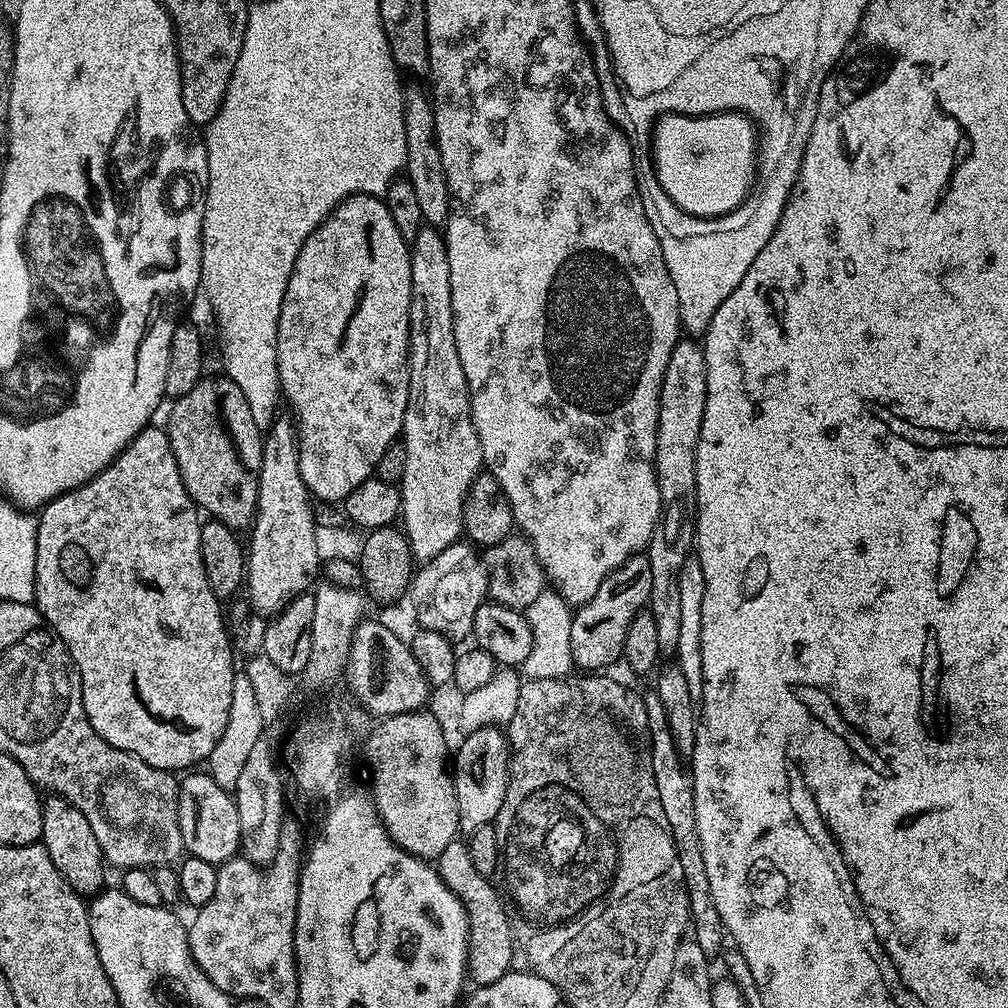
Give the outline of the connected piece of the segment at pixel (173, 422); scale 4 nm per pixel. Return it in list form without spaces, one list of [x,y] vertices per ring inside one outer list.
[[[208,376],[201,379],[189,394],[177,397],[172,404],[166,431],[187,492],[197,507],[207,515],[222,520],[232,531],[242,532],[242,529],[249,529],[256,515],[257,486],[264,443],[262,430],[254,422],[244,393],[238,384],[227,376]]]

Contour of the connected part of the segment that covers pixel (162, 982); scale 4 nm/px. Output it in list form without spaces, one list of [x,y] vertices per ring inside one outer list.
[[[161,906],[156,912],[107,912],[105,908],[89,907],[90,934],[94,938],[102,970],[106,970],[116,996],[120,988],[128,988],[128,992],[152,992],[152,1000],[164,1000],[164,1004],[172,1004],[180,988],[188,988],[188,984],[212,984],[194,962],[185,921],[180,921],[172,911],[168,906]]]

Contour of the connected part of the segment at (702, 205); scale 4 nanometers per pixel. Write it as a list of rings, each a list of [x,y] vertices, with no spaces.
[[[740,112],[710,116],[664,114],[652,130],[656,177],[669,198],[691,216],[725,216],[753,191],[758,167],[758,129]]]

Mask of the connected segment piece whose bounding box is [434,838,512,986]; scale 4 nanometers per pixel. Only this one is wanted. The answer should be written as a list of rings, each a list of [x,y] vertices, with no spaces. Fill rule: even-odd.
[[[460,838],[446,846],[446,850],[434,860],[434,867],[442,882],[446,882],[448,889],[462,902],[468,915],[471,983],[479,986],[498,982],[498,978],[505,976],[512,968],[512,921],[497,885],[492,885],[489,877],[478,874],[467,843]]]

